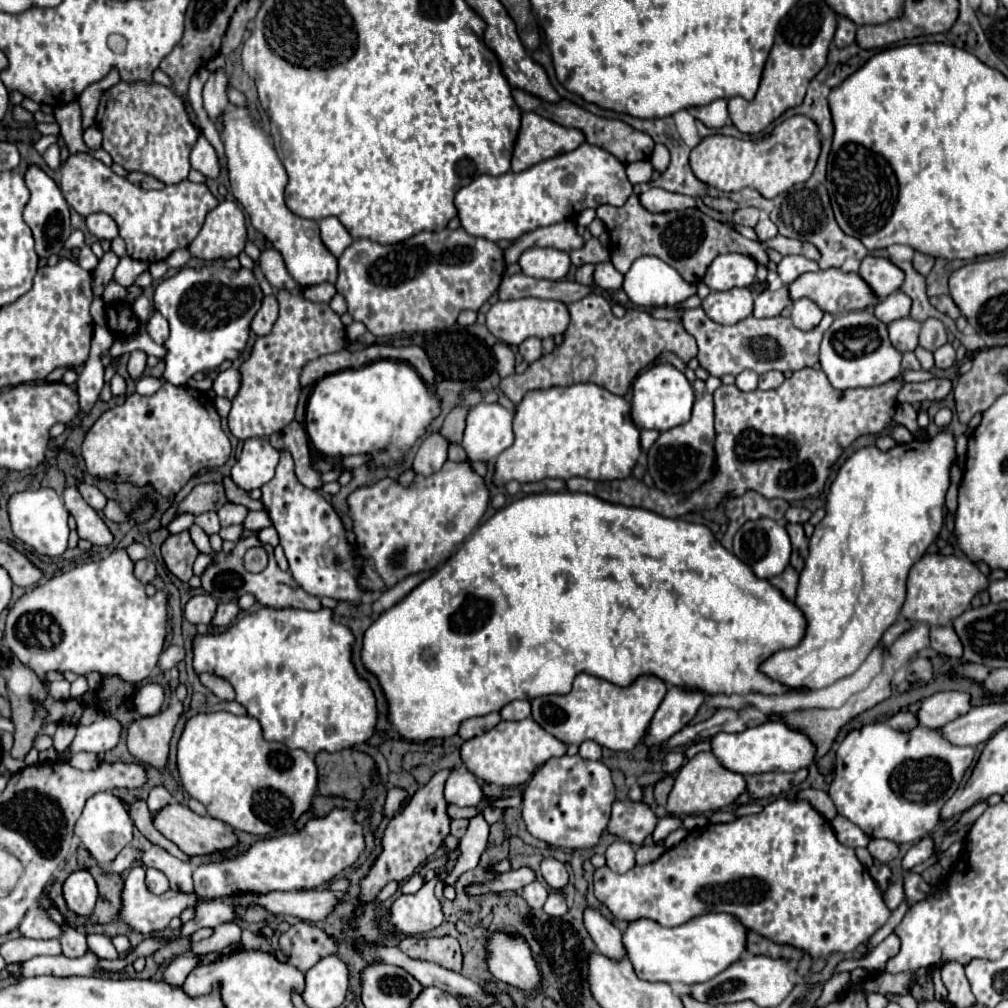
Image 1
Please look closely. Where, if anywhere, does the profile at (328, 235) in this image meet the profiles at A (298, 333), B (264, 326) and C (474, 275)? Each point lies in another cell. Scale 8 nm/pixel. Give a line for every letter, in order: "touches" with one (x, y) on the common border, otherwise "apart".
A: apart
B: apart
C: touches (345, 249)

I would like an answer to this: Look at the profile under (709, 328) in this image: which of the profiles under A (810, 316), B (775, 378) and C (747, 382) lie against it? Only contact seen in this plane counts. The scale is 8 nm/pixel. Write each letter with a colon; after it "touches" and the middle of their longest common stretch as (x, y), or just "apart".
A: touches (805, 330)
B: touches (772, 370)
C: touches (749, 370)

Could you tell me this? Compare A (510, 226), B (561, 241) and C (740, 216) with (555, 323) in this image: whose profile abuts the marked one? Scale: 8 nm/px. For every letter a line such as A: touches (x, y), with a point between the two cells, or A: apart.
A: apart
B: apart
C: apart

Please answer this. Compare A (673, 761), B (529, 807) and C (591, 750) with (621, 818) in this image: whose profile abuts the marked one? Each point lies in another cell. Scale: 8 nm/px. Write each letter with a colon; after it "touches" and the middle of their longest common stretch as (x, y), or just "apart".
A: apart
B: touches (610, 814)
C: apart

